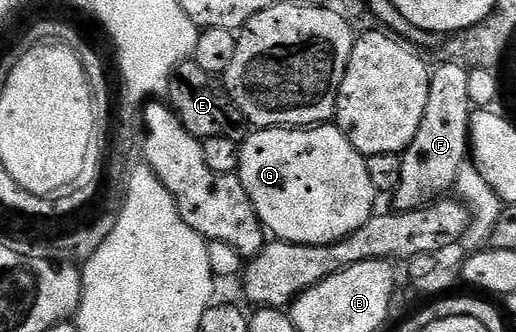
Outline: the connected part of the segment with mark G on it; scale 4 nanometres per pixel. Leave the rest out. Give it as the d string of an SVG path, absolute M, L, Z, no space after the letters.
M337 125L263 127L251 130L240 146L238 180L244 185L263 228L275 240L300 245L328 245L348 237L375 214L376 192L368 178L366 156L351 145Z

